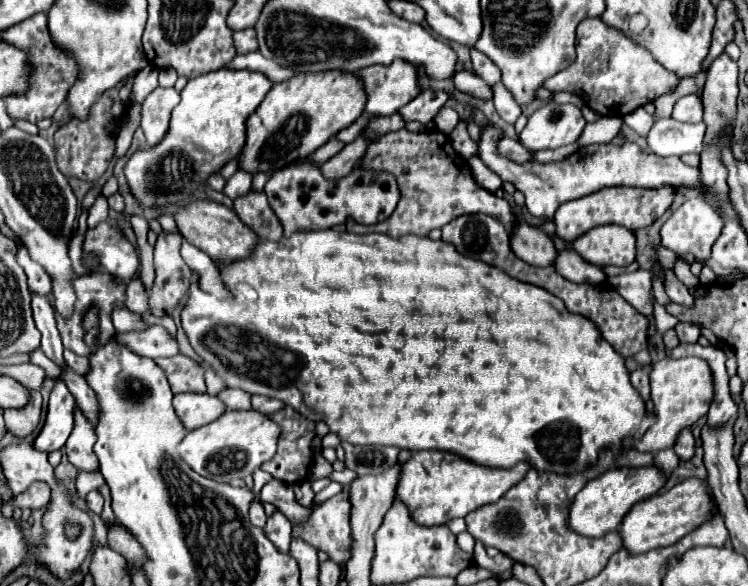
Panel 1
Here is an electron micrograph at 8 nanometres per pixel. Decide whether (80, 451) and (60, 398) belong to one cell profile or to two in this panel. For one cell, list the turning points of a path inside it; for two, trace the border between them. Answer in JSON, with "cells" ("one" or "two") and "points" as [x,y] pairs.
{"cells":"two","points":[[64,447],[65,443],[68,441],[68,438],[70,437],[70,434],[72,433],[73,425],[75,424],[75,407],[78,406]]}

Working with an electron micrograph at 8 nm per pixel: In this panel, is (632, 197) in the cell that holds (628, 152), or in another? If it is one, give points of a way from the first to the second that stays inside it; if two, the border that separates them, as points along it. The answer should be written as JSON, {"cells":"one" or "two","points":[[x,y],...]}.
{"cells":"two","points":[[555,214],[556,210],[564,202],[577,200],[582,198],[582,196],[614,186],[649,189],[671,186],[676,190]]}

